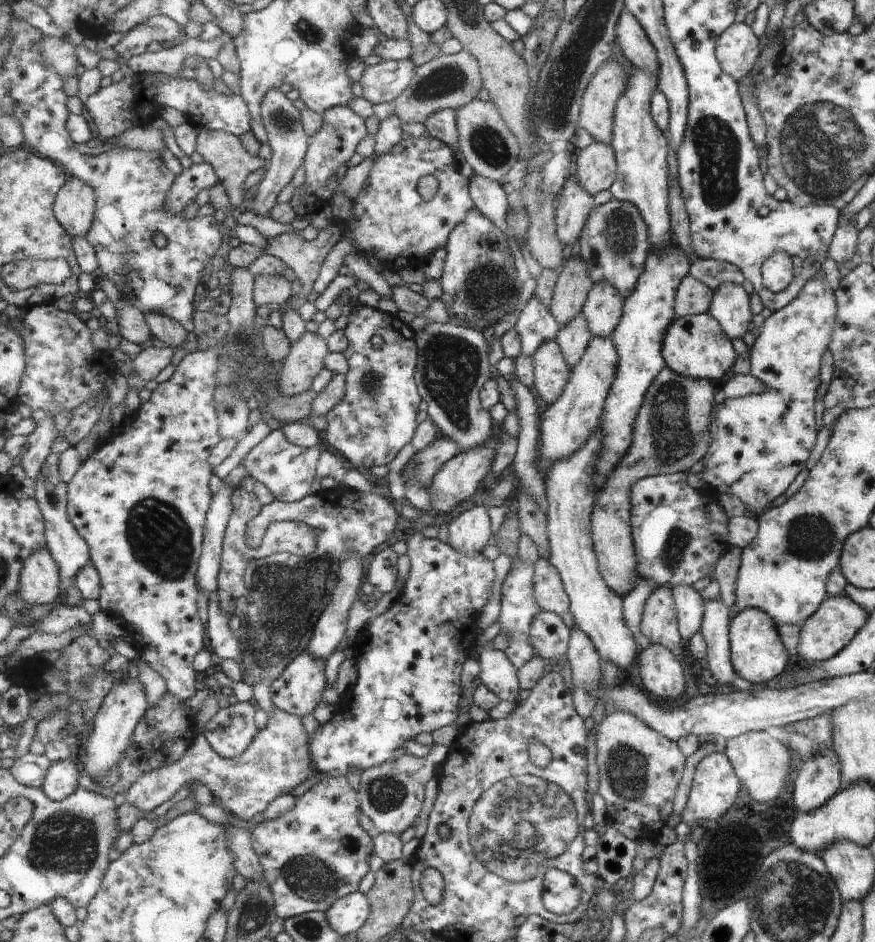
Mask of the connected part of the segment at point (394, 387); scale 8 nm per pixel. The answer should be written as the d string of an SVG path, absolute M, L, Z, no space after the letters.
M360 302L353 306L345 331L350 341L350 348L345 352L350 361L350 370L346 374L348 394L340 406L327 414L329 426L326 438L356 469L367 471L374 466L392 464L400 452L415 441L421 424L418 414L423 399L416 380L420 351L416 331L410 324L397 314L368 307Z

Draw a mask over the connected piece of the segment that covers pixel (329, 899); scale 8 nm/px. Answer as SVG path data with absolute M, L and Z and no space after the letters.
M346 776L326 777L309 789L304 795L300 795L292 811L287 814L282 814L282 816L276 818L276 820L266 820L266 822L260 823L255 828L253 831L253 845L256 852L260 855L266 880L268 880L268 884L270 884L274 891L277 913L280 918L287 921L292 917L302 916L306 913L327 913L341 898L361 890L364 879L372 872L372 868L370 868L370 858L372 858L372 855L375 853L375 839L373 839L372 836L366 832L366 828L360 824L360 816L362 816L360 812L362 811L359 792L352 788Z

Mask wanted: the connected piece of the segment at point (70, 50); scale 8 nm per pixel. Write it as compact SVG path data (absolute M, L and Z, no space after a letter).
M46 35L44 42L42 42L44 66L52 66L64 82L70 80L72 76L78 74L78 68L81 64L76 47L72 41L68 42L64 38Z

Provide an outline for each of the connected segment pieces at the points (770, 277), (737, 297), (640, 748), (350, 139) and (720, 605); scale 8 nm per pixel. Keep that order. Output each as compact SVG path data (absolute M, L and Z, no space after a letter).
M774 252L770 258L764 260L760 268L763 274L763 284L774 293L788 288L793 279L792 258L785 252Z
M724 282L714 290L714 300L711 301L709 313L719 321L720 326L732 339L742 339L752 320L744 288L732 282Z
M631 710L614 711L612 715L604 718L599 724L597 737L599 792L607 800L609 816L614 826L631 839L650 839L658 844L657 839L660 838L660 834L664 834L664 826L669 826L668 820L676 812L676 797L684 778L686 760L688 757L678 742L656 732Z
M348 106L331 108L324 113L324 116L325 125L316 136L312 136L310 139L310 148L304 163L307 173L306 182L316 194L318 203L329 200L331 194L328 194L325 188L328 188L330 180L340 172L340 168L344 168L356 156L360 142L370 136L368 120Z
M704 600L702 636L707 646L706 662L708 670L717 682L724 686L732 686L738 676L731 661L730 626L734 610L726 607L722 600Z

